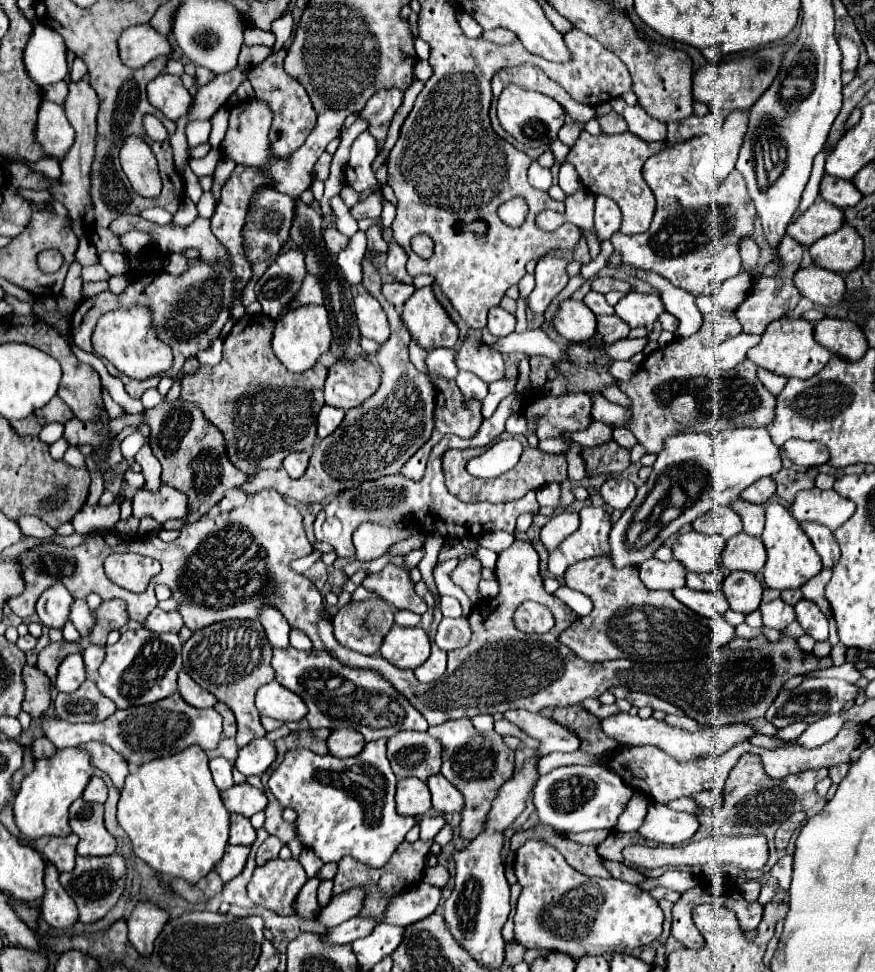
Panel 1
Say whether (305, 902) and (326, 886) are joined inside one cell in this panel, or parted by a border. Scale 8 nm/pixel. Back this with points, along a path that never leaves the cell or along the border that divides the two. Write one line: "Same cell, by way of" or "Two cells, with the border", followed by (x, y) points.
Two cells, with the border (321, 880), (321, 883), (319, 884), (317, 890), (318, 905), (321, 907), (321, 909)

